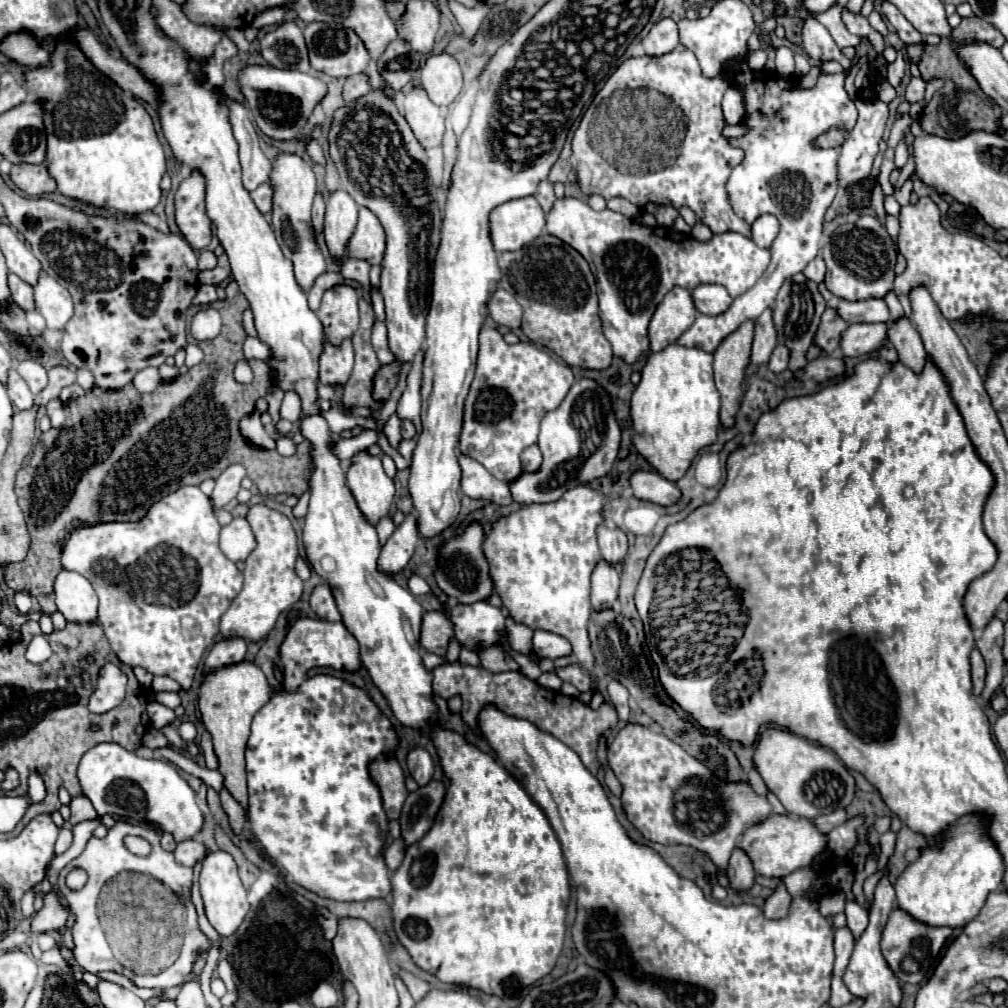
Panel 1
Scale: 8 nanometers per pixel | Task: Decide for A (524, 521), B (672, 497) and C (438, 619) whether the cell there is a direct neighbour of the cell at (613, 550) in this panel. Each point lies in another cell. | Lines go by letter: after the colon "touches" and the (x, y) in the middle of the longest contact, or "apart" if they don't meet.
A: touches (597, 542)
B: apart
C: apart

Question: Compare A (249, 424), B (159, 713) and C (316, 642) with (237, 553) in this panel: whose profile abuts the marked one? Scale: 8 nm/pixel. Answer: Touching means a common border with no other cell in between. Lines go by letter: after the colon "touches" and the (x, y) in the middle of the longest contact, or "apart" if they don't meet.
A: apart
B: apart
C: apart

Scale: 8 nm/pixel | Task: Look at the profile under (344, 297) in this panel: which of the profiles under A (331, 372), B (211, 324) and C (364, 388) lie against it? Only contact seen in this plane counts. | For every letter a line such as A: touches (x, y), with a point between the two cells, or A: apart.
A: touches (337, 344)
B: apart
C: touches (358, 316)

